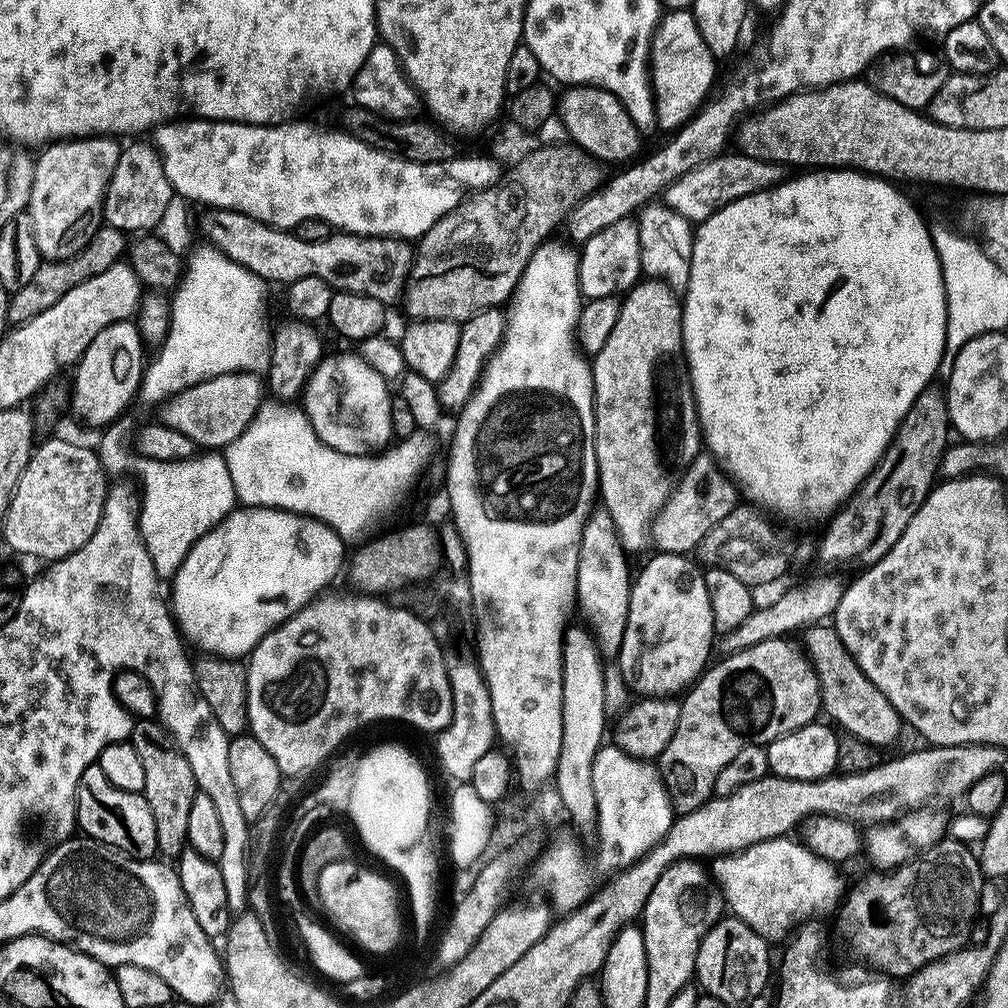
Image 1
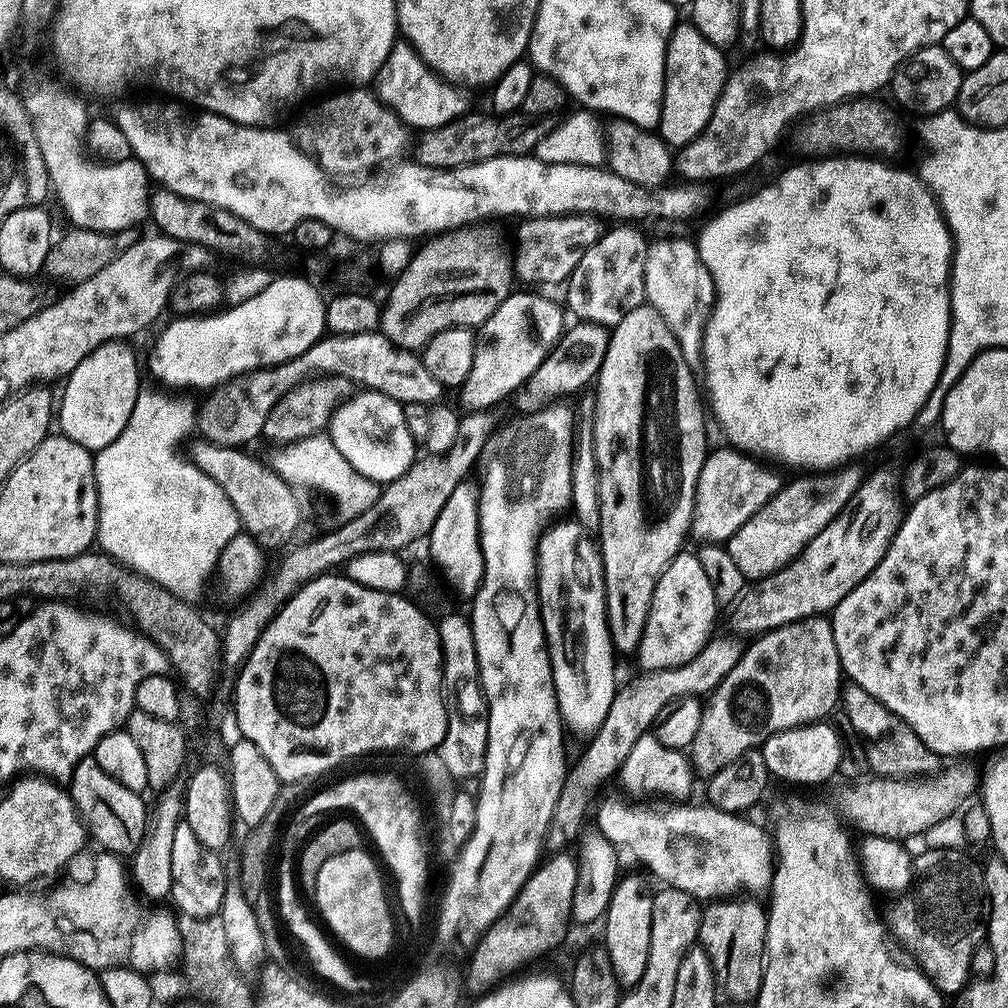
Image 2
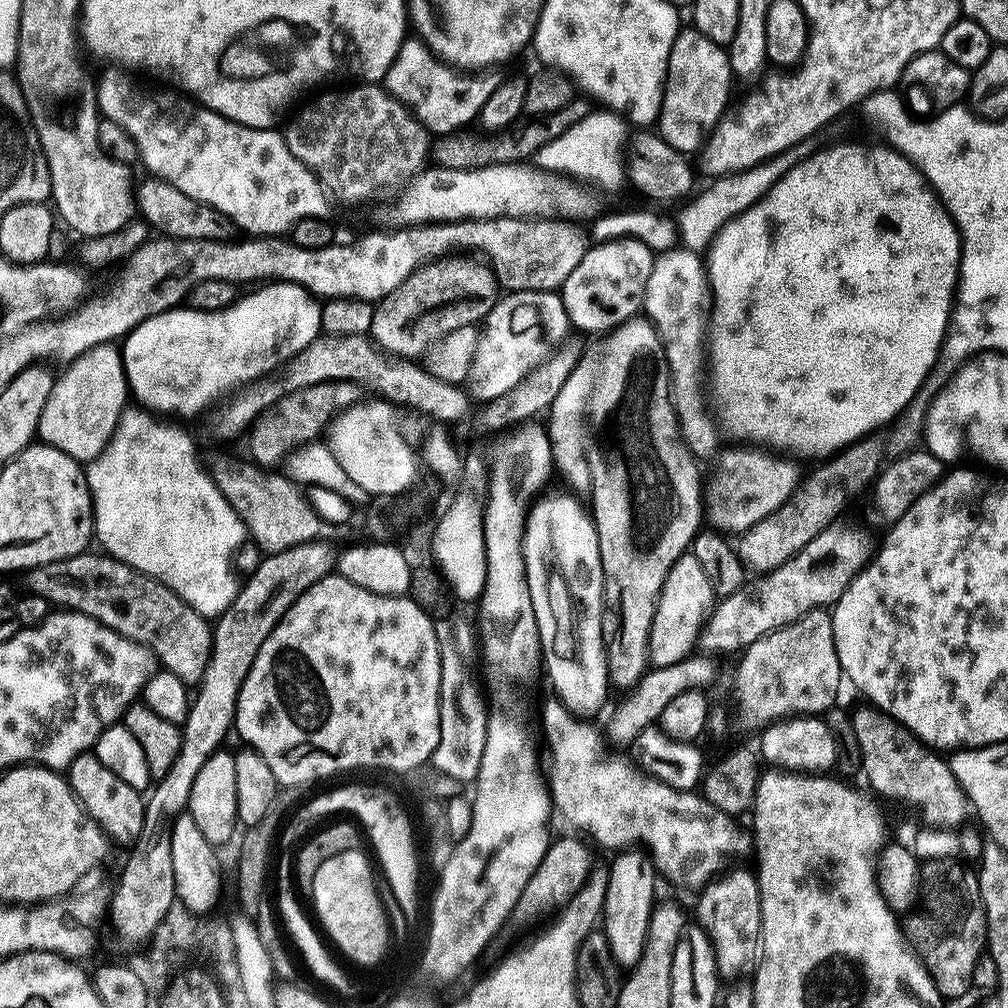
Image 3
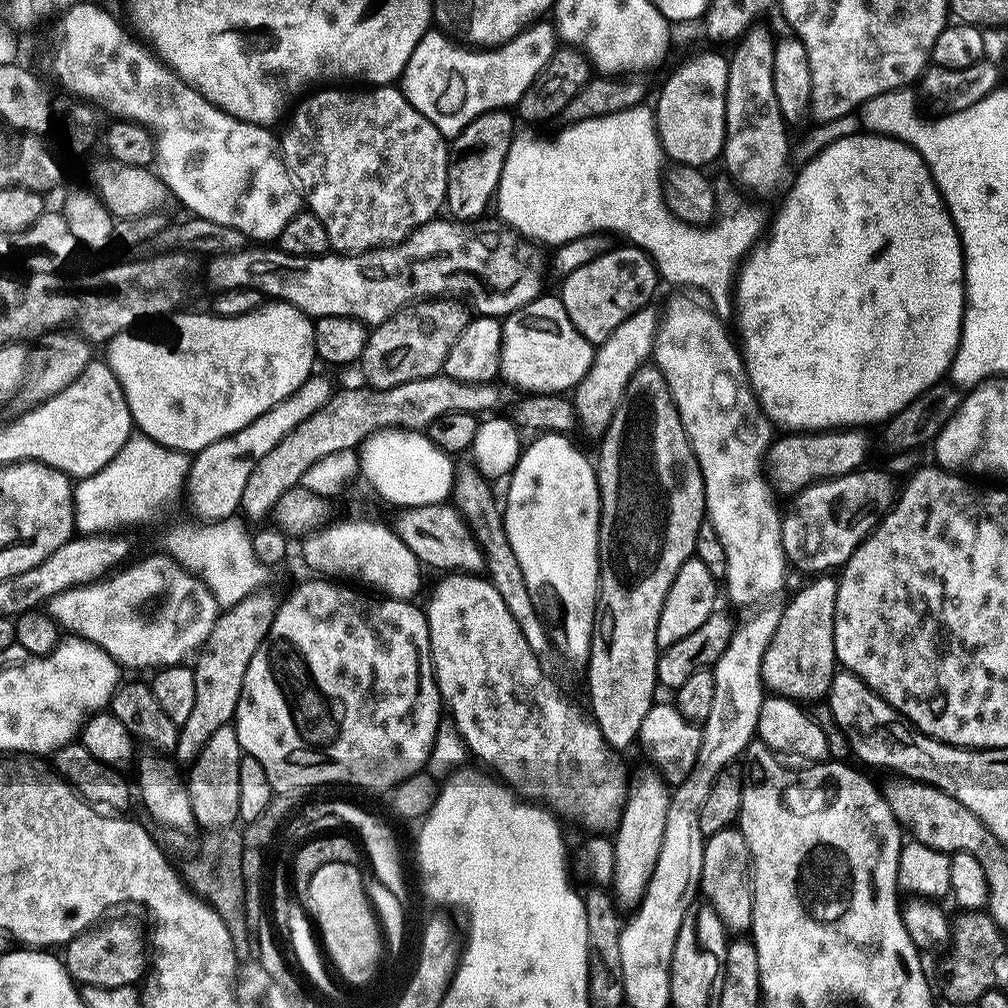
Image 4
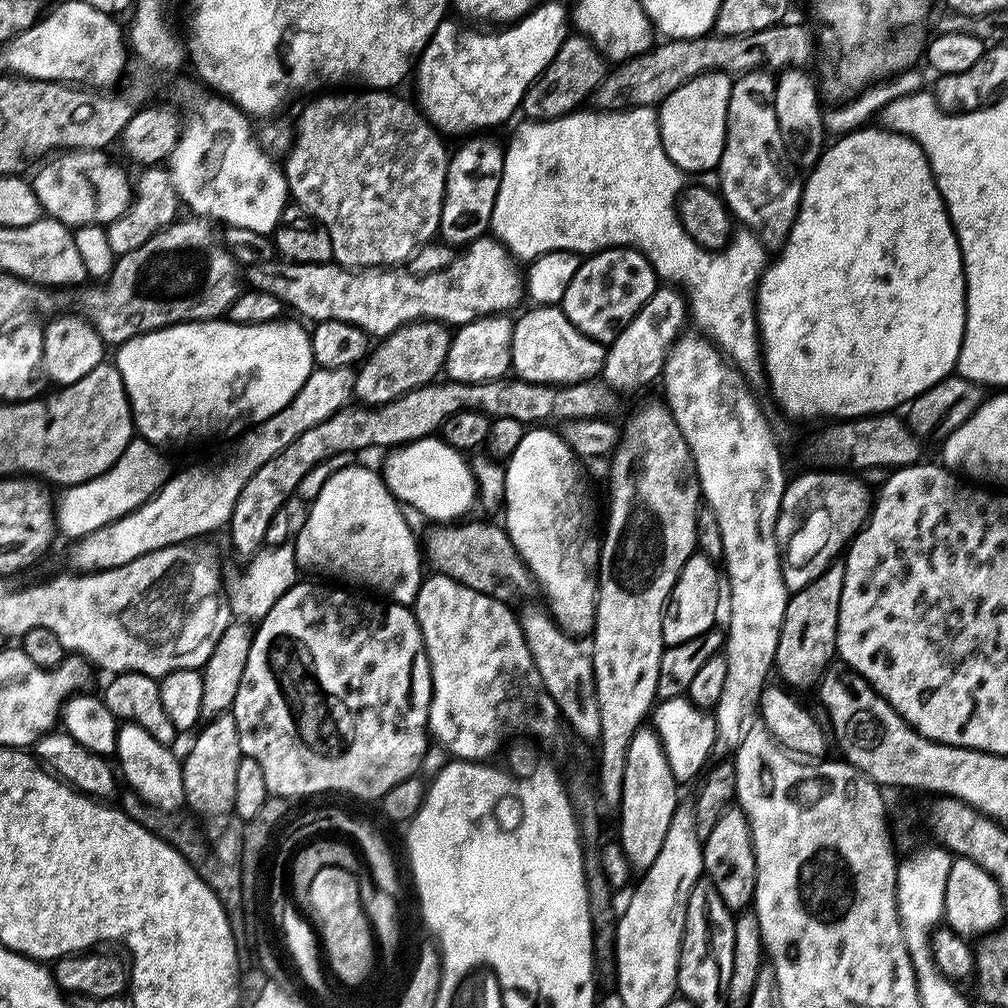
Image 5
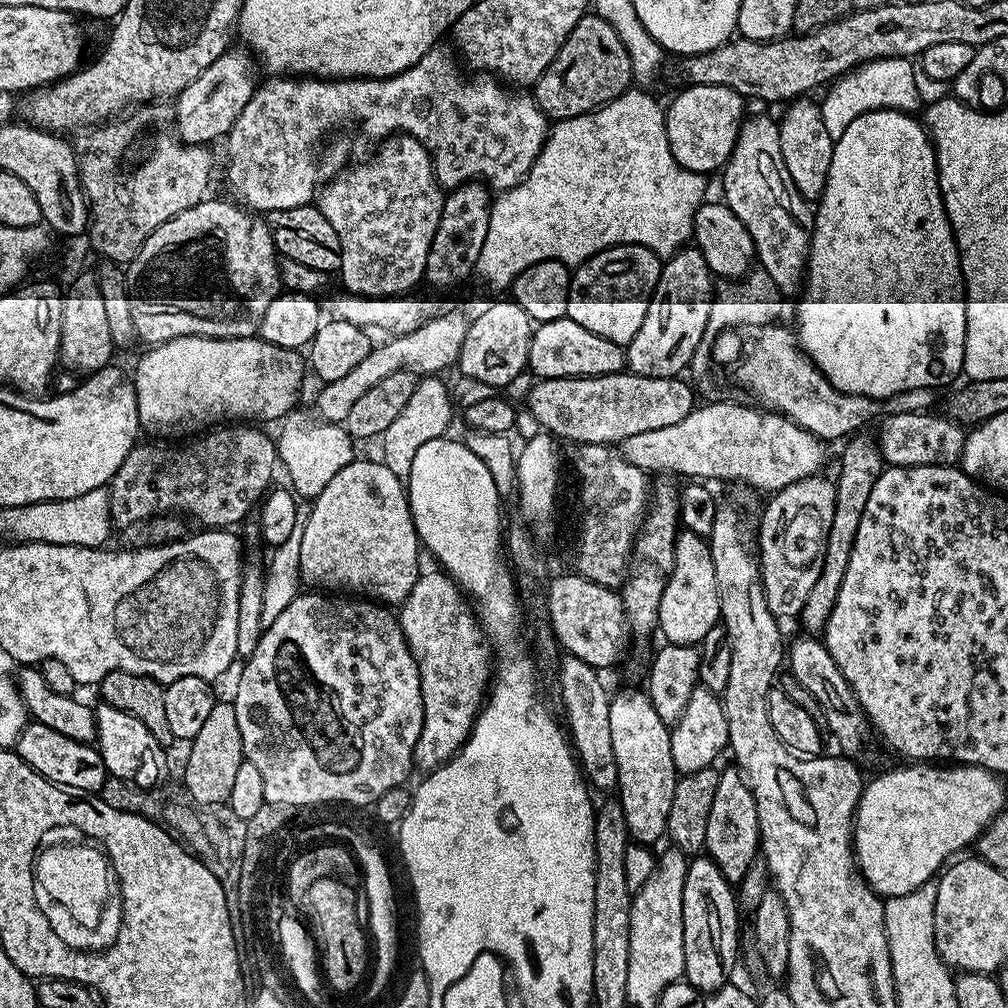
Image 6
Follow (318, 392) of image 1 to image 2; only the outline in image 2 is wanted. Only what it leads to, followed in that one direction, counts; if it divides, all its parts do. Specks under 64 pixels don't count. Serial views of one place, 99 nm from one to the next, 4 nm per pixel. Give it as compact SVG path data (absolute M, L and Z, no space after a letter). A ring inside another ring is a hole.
M360 390L353 400L341 403L332 413L330 435L338 454L350 462L354 471L376 481L381 486L388 485L406 474L417 459L417 441L406 430L404 404L392 400L386 393Z

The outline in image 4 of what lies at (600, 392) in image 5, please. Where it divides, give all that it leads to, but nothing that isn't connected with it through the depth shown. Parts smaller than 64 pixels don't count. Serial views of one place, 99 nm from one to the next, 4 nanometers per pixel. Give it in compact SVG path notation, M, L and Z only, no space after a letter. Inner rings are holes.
M443 374L408 381L396 388L363 387L333 391L332 397L324 406L290 430L290 434L286 434L286 438L282 438L282 442L278 442L274 450L260 459L246 482L246 490L242 490L240 508L245 512L245 517L264 516L268 511L271 513L282 494L303 481L306 470L310 470L314 462L326 458L326 454L338 454L338 450L355 449L364 443L367 436L382 428L397 426L409 430L424 430L430 422L434 422L434 418L442 418L442 414L488 414L493 411L491 408L500 404L499 383L470 384L458 382Z

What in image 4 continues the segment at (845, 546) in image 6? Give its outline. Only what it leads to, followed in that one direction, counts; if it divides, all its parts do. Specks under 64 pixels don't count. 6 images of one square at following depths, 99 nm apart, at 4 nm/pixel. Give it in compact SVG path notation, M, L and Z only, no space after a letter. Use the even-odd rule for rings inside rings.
M822 574L812 579L814 581L783 607L781 620L766 646L760 666L760 679L769 693L797 702L816 702L827 697L832 677L838 671L834 646L837 581L830 577Z

